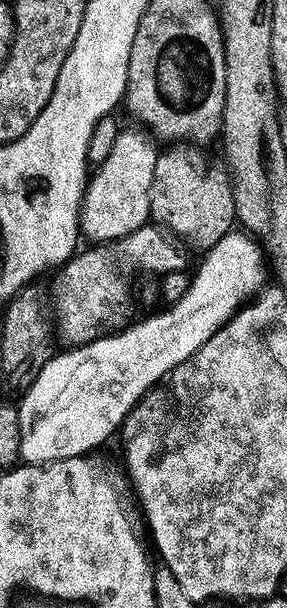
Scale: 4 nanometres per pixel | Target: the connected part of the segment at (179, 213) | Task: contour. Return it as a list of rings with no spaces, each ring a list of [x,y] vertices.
[[[184,143],[175,144],[159,152],[156,159],[156,171],[152,179],[150,192],[150,215],[155,222],[161,223],[179,242],[185,243],[191,249],[205,251],[211,249],[226,233],[235,228],[234,187],[230,184],[229,172],[221,164],[209,165],[192,148]]]

